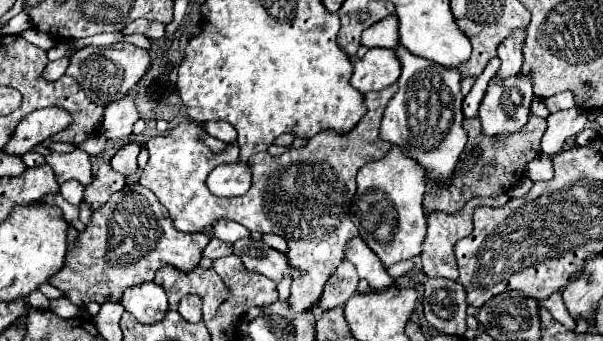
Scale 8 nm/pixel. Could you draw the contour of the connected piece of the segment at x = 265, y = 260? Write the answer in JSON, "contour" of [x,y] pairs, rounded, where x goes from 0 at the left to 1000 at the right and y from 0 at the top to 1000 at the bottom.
{"contour":[[[416,695],[386,713],[386,742],[406,765],[413,795],[433,801],[456,830],[463,830],[473,806],[486,812],[489,801],[489,783],[479,771],[473,742],[443,724],[436,707],[420,707]]]}

